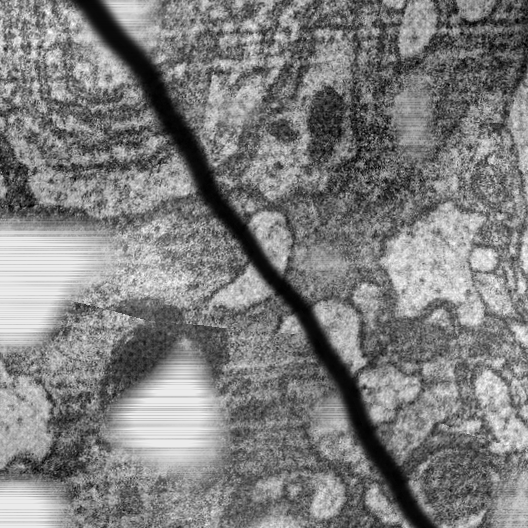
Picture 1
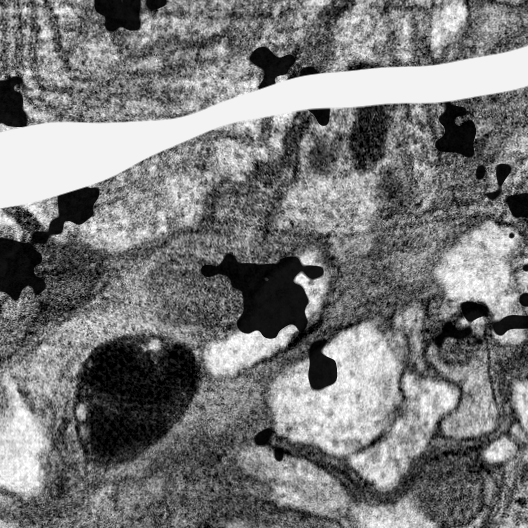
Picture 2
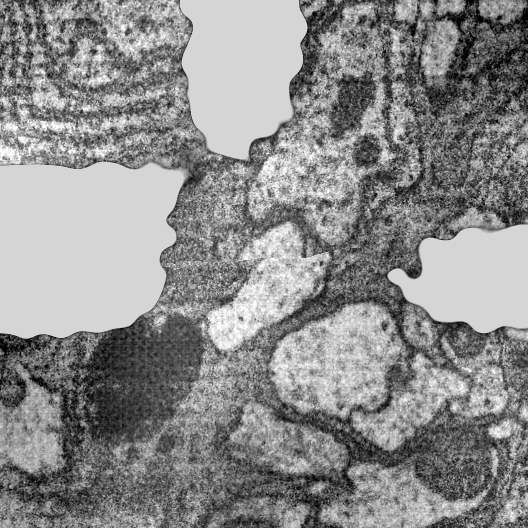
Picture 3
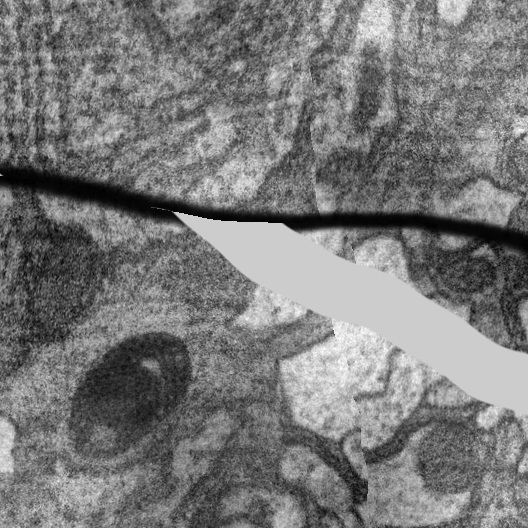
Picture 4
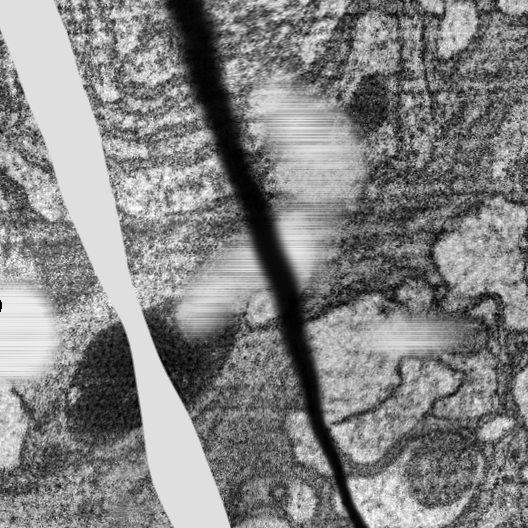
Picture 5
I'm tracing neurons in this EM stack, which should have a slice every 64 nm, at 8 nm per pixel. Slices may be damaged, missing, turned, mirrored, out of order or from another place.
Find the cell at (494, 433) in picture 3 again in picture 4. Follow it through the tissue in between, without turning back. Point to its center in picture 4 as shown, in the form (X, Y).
(494, 415)

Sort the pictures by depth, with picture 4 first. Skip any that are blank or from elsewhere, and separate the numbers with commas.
4, 1, 5, 2, 3

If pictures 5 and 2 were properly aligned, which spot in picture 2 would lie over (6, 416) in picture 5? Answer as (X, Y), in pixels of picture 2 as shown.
(20, 434)

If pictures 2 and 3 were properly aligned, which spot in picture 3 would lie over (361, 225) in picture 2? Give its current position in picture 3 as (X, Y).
(338, 192)

